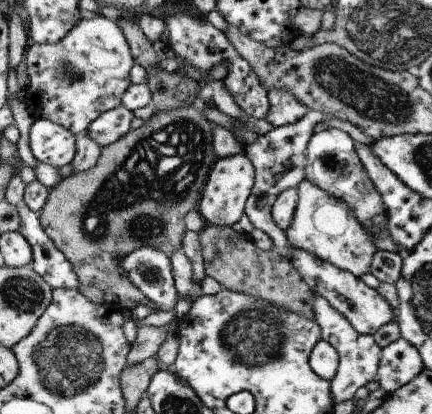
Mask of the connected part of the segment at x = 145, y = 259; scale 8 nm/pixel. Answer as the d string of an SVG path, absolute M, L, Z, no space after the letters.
M140 247L121 260L127 277L154 307L174 313L178 291L170 257L154 247Z

